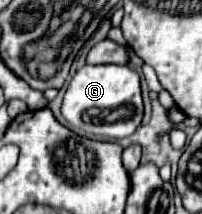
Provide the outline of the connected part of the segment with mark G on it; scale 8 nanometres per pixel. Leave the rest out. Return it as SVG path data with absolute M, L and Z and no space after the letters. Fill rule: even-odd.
M83 65L67 87L61 113L69 123L97 137L123 139L133 135L143 121L143 97L137 71L129 65ZM121 105L125 105L123 111L127 111L127 115L111 119L111 113Z

